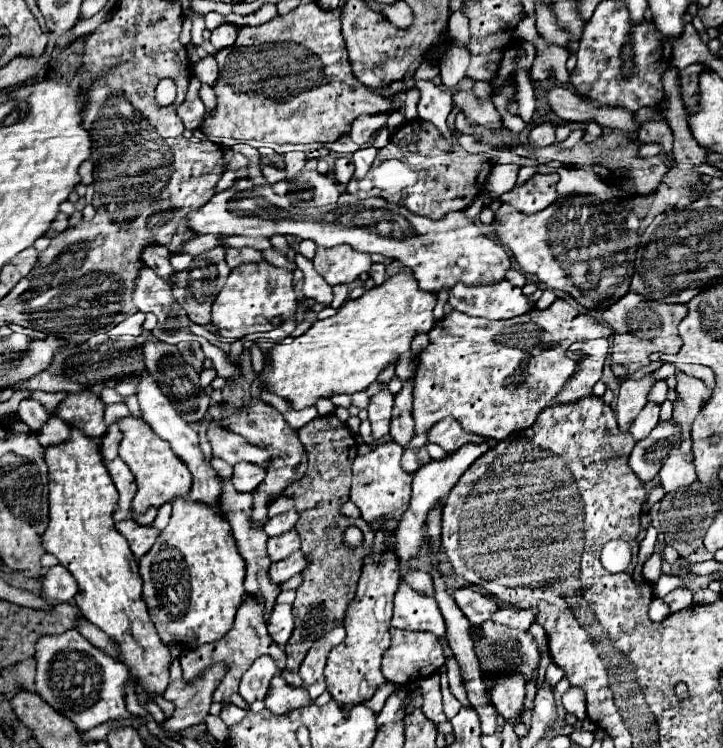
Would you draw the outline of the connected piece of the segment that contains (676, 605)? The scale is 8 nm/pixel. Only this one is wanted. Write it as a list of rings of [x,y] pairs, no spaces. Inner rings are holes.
[[[677,588],[673,592],[669,592],[663,602],[669,606],[669,612],[679,612],[683,608],[689,608],[693,604],[693,592],[687,588]]]

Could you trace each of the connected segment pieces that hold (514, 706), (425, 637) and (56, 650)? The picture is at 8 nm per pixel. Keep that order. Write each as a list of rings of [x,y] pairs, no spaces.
[[[495,678],[495,690],[491,690],[495,710],[513,724],[521,722],[525,702],[525,678]]]
[[[391,628],[391,646],[383,654],[383,676],[395,684],[409,684],[415,678],[429,678],[445,664],[441,640],[431,632],[407,632]]]
[[[67,630],[61,636],[39,638],[35,658],[35,686],[39,696],[63,716],[73,720],[79,732],[95,728],[107,720],[131,716],[125,708],[127,666],[91,646],[77,630]]]

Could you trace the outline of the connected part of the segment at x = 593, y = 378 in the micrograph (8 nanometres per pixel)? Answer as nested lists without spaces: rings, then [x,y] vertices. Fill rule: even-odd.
[[[605,338],[581,340],[569,348],[569,356],[577,360],[573,376],[565,382],[563,390],[557,394],[557,402],[575,402],[591,396],[593,386],[599,382],[603,364],[609,352],[609,342]]]

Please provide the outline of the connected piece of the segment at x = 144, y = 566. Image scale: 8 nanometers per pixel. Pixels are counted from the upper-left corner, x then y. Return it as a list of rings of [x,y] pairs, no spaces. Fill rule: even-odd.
[[[177,498],[173,502],[173,514],[169,526],[159,534],[153,548],[139,560],[143,578],[143,602],[149,608],[149,616],[165,646],[185,644],[199,646],[205,642],[221,640],[231,630],[235,612],[243,602],[245,588],[245,562],[237,552],[229,522],[209,506]]]

